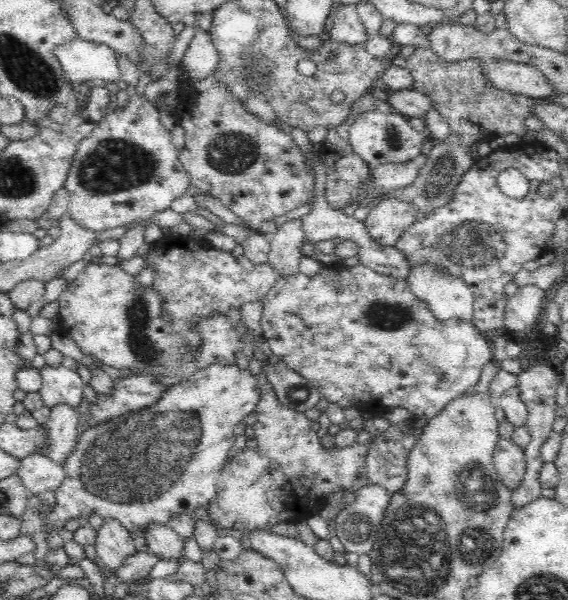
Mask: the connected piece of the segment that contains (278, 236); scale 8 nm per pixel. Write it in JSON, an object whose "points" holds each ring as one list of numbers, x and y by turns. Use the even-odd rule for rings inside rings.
{"points":[[301,219,284,223,269,236,269,243,267,263,281,277,296,275,299,272,300,259,304,256,302,247,305,243,305,232]]}

